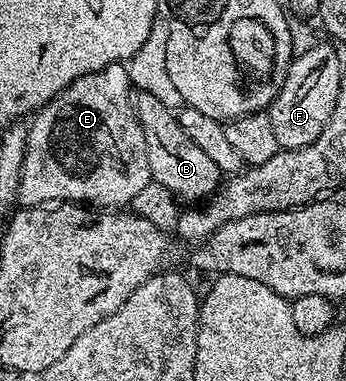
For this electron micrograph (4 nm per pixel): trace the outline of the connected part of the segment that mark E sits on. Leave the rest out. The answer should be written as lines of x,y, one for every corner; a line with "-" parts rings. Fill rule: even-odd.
123,63
108,64
103,70
80,76
68,88
64,88
53,98
48,105
42,107
29,119
27,132
27,148
24,152
22,175
19,178
17,201
23,207
41,206
43,204
57,204
59,202
76,202
89,204
94,208
126,208
129,207
132,196
137,196
144,184
151,182
150,169
148,168
148,152
144,144
144,132
136,120
134,103
132,101
132,87
127,67

